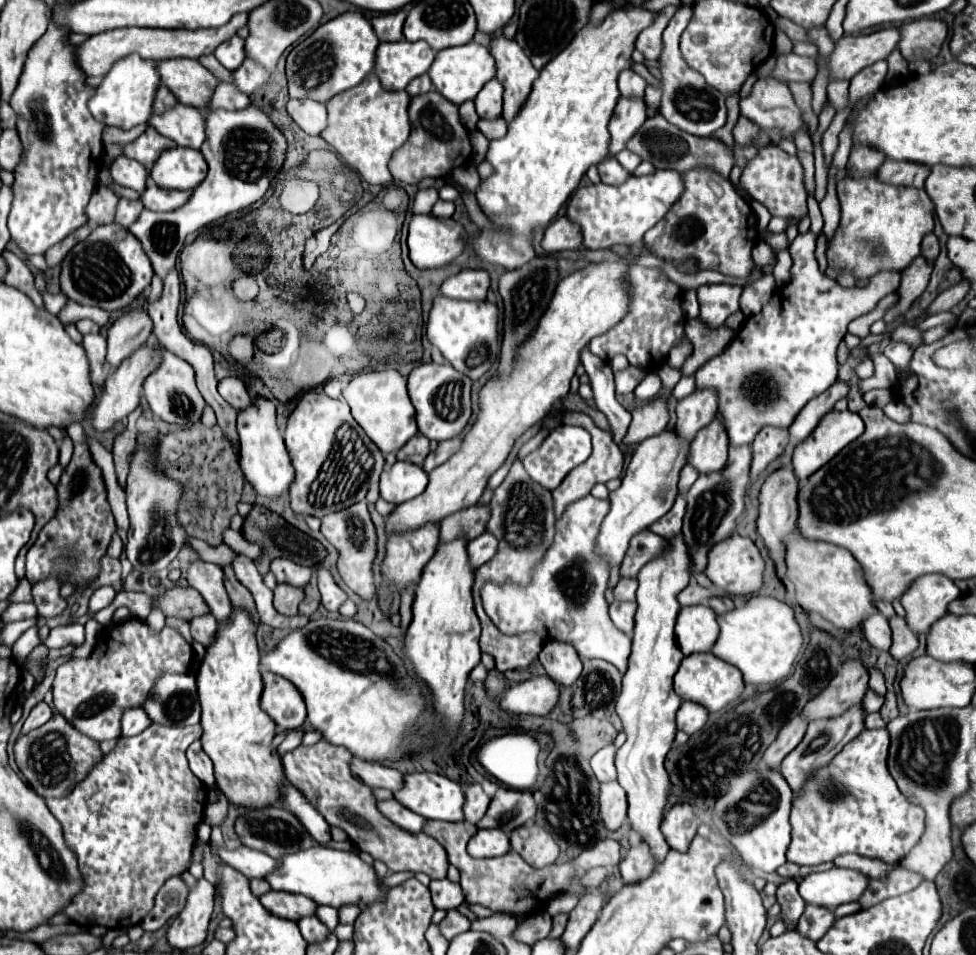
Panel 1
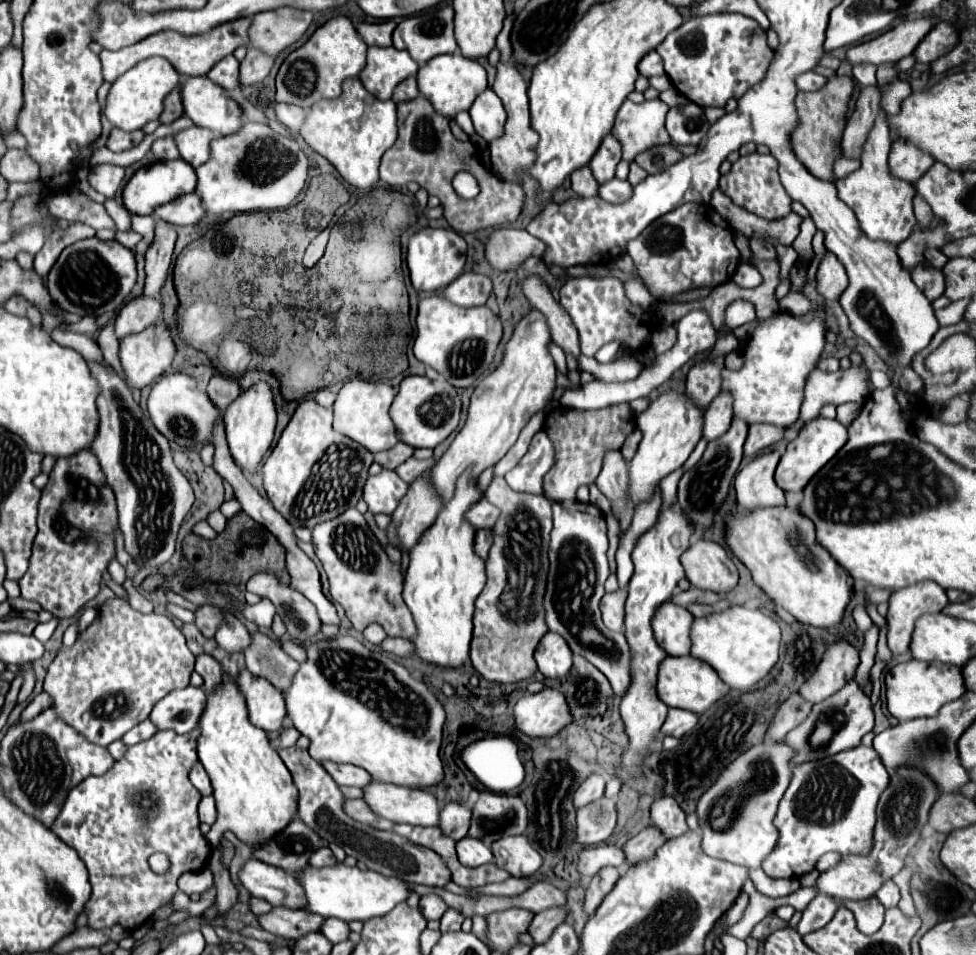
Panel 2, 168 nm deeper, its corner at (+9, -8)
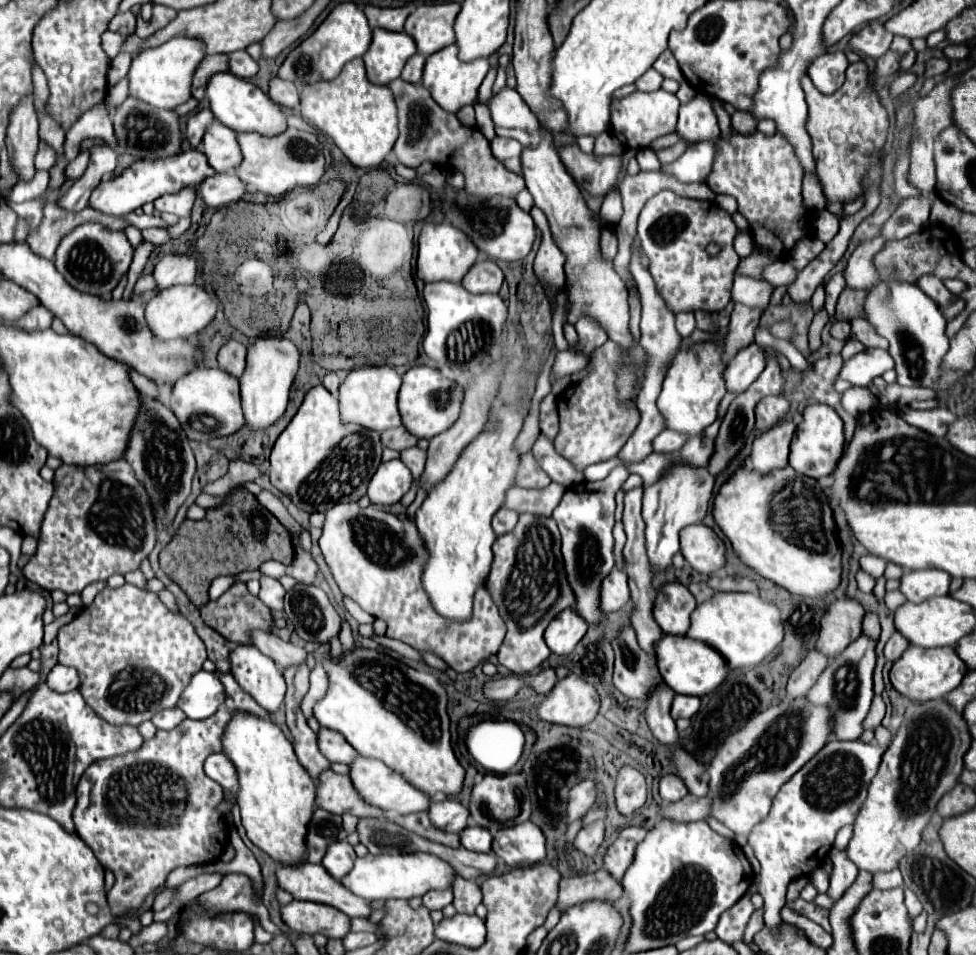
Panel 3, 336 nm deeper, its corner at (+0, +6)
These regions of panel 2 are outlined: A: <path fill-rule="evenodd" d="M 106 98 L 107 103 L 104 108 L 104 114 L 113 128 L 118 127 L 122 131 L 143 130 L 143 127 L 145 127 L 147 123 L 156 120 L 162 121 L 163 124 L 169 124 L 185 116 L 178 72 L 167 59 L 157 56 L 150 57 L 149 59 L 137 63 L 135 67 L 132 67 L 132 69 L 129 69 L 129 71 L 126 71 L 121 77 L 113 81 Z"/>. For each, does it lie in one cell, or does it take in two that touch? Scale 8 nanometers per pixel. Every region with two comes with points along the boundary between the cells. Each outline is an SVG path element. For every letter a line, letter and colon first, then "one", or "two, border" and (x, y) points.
A: two, border (178, 84), (164, 98), (163, 109), (159, 115), (160, 119)

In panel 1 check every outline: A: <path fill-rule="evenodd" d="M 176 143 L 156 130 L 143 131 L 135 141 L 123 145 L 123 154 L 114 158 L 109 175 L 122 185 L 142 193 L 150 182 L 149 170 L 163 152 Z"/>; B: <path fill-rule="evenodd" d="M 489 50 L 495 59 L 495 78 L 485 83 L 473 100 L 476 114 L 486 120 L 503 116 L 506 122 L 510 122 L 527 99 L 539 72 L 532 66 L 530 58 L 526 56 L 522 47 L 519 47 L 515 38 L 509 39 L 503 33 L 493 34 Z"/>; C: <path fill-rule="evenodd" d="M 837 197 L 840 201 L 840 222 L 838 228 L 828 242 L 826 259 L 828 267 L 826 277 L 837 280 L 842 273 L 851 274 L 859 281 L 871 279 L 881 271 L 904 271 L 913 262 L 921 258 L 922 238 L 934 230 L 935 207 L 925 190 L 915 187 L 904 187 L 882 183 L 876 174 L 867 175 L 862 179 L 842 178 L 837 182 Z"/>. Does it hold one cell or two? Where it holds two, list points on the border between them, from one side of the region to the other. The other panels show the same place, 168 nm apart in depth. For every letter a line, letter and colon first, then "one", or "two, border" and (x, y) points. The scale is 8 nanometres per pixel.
A: two, border (122, 154), (137, 160), (148, 170)
B: two, border (494, 78), (503, 88), (501, 115)
C: one

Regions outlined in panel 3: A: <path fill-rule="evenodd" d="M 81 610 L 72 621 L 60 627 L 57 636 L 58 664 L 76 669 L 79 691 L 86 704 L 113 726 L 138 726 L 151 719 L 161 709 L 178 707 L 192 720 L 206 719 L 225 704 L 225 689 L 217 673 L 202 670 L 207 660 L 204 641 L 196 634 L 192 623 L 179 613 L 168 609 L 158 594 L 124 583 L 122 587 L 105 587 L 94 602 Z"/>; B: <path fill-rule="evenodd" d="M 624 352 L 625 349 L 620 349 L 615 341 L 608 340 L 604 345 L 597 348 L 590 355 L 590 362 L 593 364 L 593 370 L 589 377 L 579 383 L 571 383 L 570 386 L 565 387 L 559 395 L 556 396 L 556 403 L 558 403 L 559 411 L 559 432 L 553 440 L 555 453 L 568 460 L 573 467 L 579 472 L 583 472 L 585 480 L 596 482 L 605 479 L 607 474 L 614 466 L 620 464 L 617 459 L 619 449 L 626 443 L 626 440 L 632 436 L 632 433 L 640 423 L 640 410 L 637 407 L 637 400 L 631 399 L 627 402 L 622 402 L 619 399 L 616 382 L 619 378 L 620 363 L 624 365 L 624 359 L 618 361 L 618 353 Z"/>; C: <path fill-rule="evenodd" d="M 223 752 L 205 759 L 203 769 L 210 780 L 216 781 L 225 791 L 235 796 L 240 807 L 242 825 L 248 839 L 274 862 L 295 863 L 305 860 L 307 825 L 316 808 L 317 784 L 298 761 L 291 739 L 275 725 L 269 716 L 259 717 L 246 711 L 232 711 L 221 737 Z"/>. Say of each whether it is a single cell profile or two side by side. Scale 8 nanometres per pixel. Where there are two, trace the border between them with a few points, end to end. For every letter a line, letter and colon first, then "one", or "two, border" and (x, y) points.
A: two, border (201, 670), (198, 670), (183, 687), (175, 702), (175, 706)
B: two, border (616, 458), (613, 457), (591, 464), (582, 471)
C: two, border (223, 751), (234, 769), (234, 777), (237, 784), (235, 796)

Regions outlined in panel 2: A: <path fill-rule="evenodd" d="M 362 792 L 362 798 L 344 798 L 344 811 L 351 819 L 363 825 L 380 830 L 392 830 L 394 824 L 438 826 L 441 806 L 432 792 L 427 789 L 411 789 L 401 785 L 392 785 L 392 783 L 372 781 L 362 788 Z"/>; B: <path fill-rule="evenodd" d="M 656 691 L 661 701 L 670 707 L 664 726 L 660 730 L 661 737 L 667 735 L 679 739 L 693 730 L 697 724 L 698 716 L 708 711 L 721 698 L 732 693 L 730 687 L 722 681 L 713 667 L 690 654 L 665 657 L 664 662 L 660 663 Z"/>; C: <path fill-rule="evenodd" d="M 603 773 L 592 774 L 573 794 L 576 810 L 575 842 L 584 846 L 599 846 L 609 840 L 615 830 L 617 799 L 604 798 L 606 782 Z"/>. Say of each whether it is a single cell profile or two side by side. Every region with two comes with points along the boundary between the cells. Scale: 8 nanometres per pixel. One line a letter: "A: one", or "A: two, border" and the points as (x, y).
A: two, border (361, 799), (375, 814), (394, 823)
B: two, border (670, 708), (678, 707), (691, 710), (697, 716)
C: two, border (603, 798), (601, 797), (593, 802), (589, 802), (576, 810)

